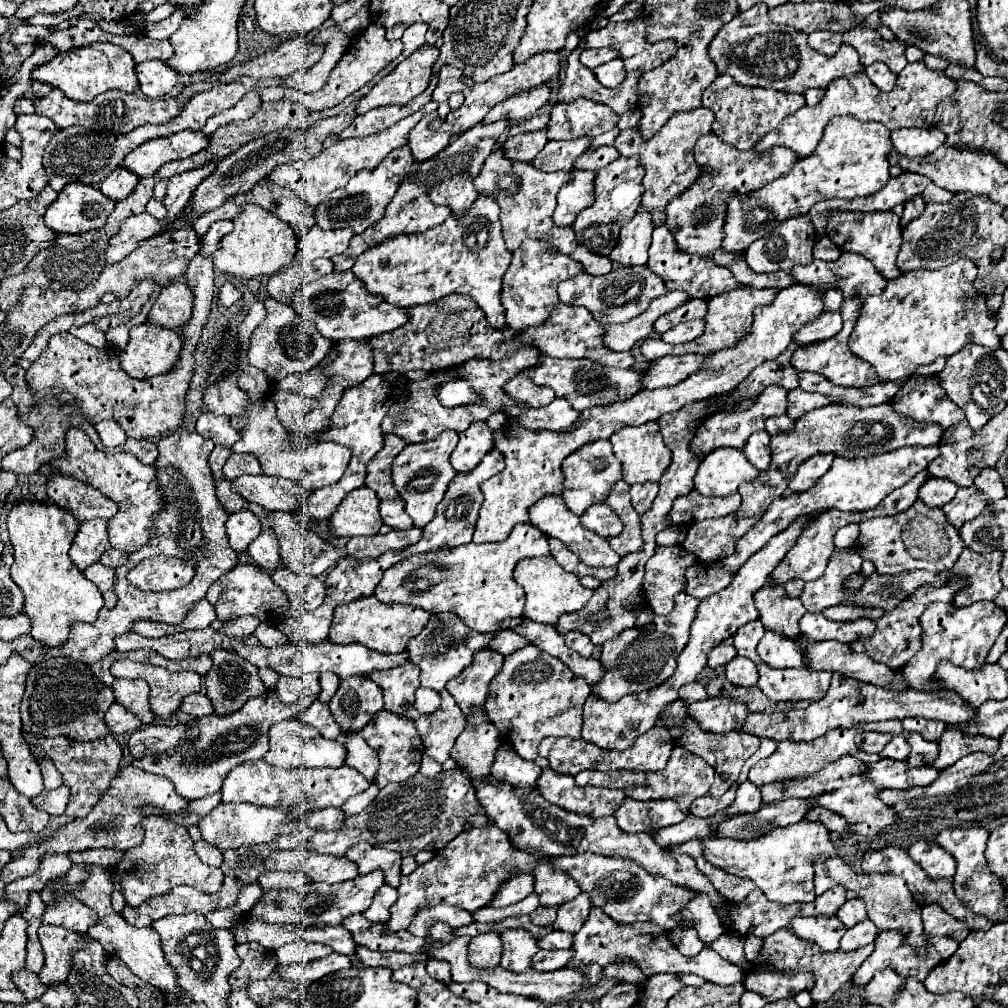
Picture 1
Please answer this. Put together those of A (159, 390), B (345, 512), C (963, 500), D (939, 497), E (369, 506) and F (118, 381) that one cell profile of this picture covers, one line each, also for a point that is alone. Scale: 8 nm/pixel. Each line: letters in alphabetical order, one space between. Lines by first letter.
A F
B E
C
D

